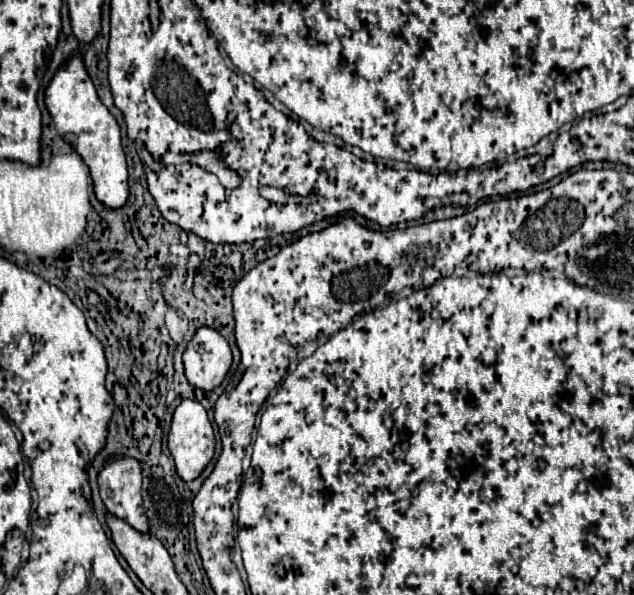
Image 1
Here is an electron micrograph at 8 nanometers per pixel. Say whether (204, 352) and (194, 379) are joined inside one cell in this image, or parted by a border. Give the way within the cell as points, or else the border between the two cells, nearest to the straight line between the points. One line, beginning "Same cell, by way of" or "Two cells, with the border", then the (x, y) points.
Same cell, by way of (206, 377)

